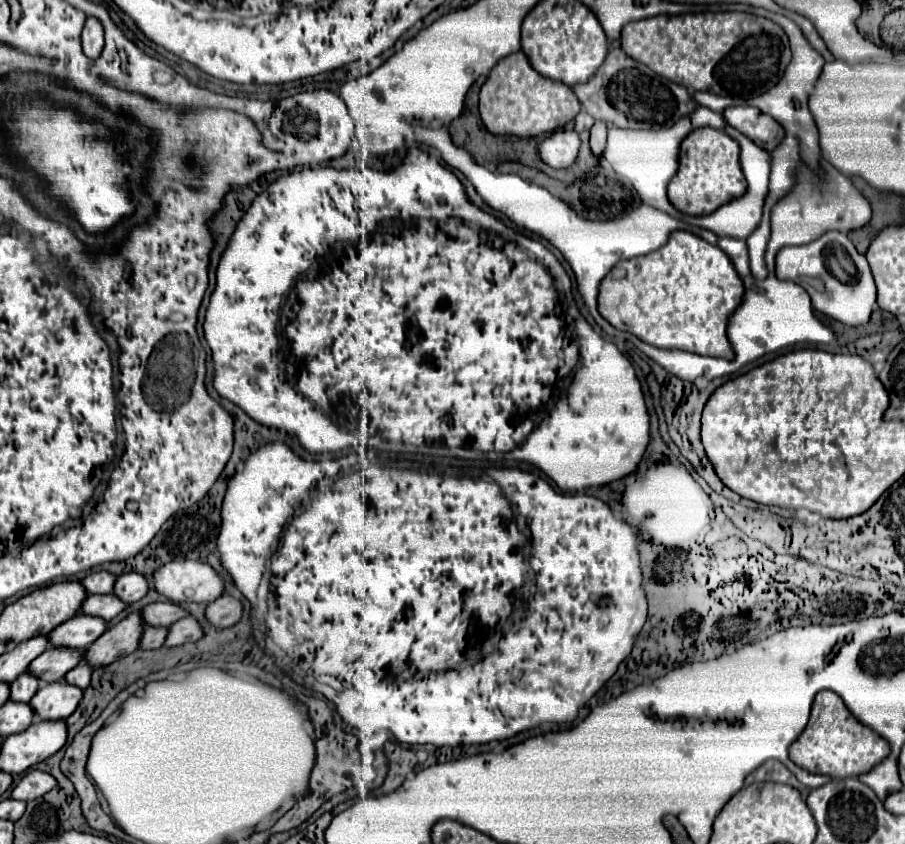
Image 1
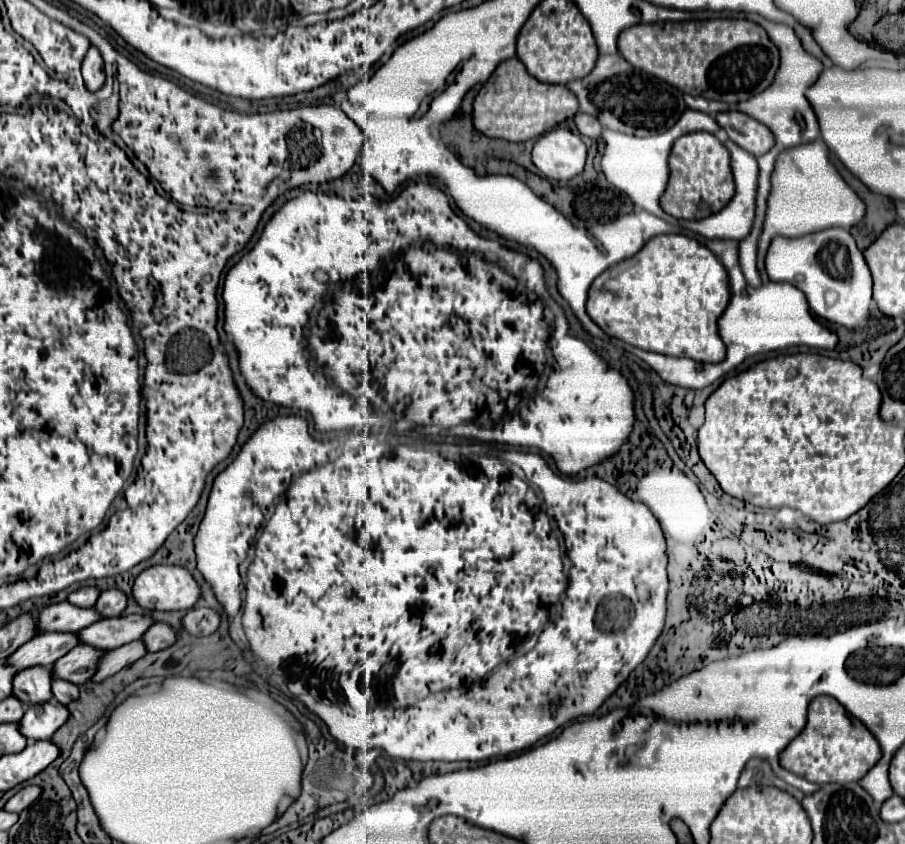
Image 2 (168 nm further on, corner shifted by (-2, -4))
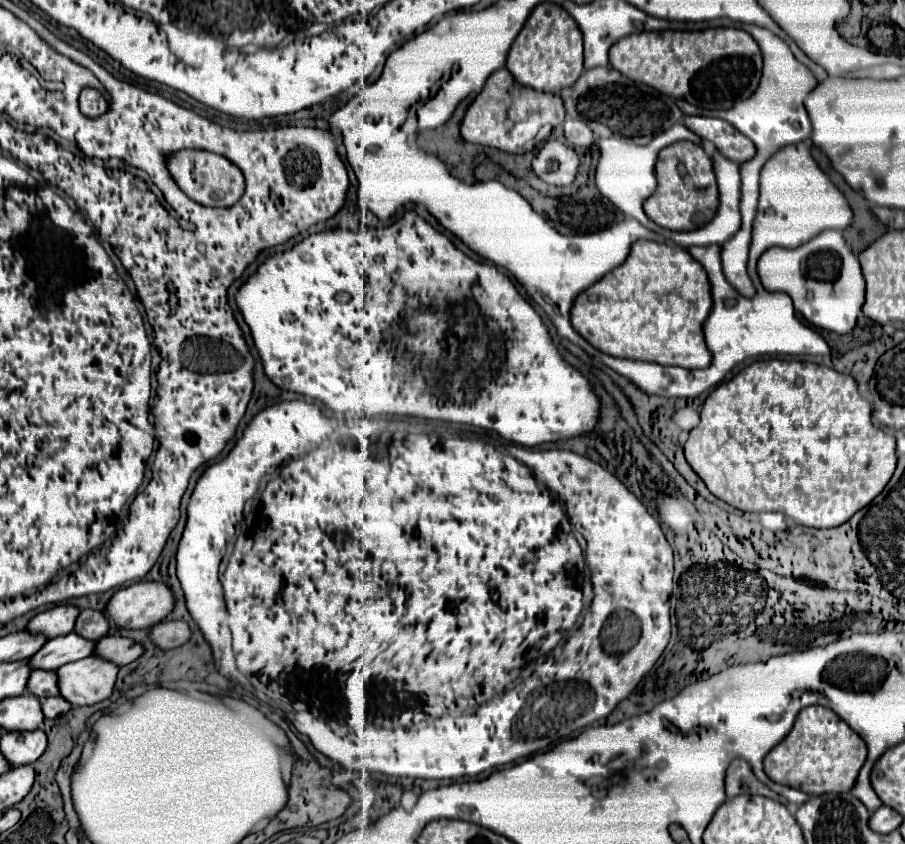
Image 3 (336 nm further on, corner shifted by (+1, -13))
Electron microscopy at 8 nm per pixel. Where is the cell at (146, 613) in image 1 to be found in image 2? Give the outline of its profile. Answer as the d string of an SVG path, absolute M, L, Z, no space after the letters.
M120 615L112 619L102 619L86 629L82 629L80 641L94 645L98 649L112 651L124 643L142 639L142 635L152 627L154 619L148 615Z

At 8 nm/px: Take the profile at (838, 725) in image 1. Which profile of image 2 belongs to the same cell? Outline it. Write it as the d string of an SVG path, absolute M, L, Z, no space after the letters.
M820 695L812 699L806 727L794 739L794 743L782 751L780 763L794 775L824 785L860 781L880 761L880 757L880 745L876 737L864 727L864 723L852 717L834 697Z

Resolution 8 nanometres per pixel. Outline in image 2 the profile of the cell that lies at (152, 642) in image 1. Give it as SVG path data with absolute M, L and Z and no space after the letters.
M138 639L134 643L126 643L126 645L118 647L118 649L114 649L114 651L106 651L104 657L102 657L102 663L98 665L96 675L92 677L92 681L102 681L102 679L118 673L120 669L124 669L124 667L132 665L134 661L142 659L146 653L148 651L146 651L142 639Z

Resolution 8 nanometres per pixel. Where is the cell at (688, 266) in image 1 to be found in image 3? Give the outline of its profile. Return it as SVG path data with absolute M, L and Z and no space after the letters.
M637 240L621 266L575 298L571 326L593 348L609 356L695 370L711 364L703 340L703 322L711 306L709 278L685 248Z

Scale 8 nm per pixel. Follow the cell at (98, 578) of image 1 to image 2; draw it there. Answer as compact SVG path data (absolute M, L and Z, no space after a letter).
M80 587L68 595L68 601L78 607L92 607L92 603L98 601L98 595L100 595L98 587Z

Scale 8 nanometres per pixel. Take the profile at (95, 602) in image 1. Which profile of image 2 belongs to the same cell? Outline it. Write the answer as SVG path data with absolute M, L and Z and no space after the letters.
M68 601L56 603L56 605L48 605L40 611L38 615L38 631L70 631L70 633L78 633L82 631L82 627L88 627L90 623L100 621L102 615L98 615L98 611L94 611L92 607L82 609L82 607L74 607Z

